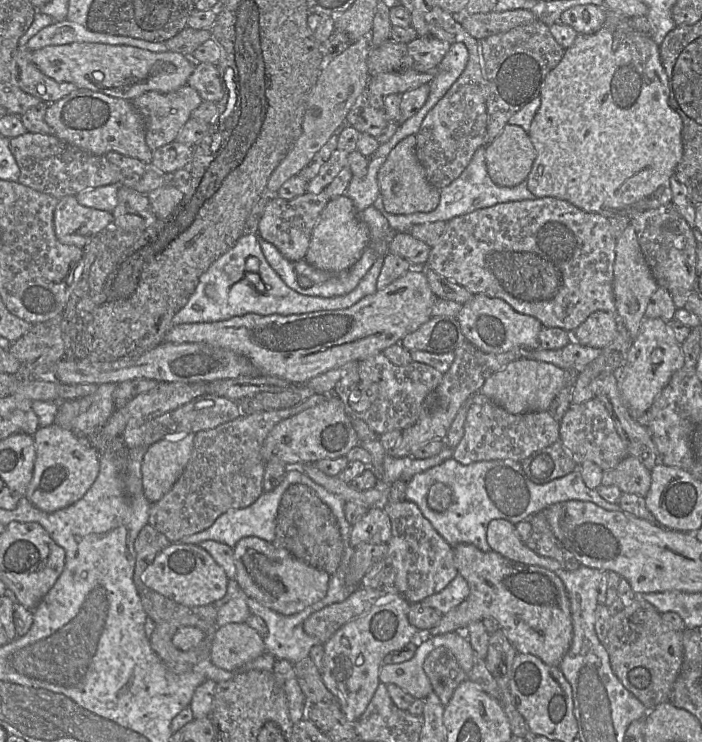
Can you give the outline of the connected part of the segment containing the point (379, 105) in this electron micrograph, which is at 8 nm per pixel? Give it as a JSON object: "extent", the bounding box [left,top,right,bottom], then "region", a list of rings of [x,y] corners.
{"extent":[346,89,388,138],"region":[[[365,89],[346,116],[346,123],[361,133],[378,138],[388,124],[384,97]]]}

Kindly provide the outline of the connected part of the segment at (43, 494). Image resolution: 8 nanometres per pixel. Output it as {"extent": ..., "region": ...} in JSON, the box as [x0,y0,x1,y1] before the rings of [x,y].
{"extent":[25,424,100,512],"region":[[[57,424],[39,427],[33,435],[36,446],[34,473],[25,497],[38,509],[54,512],[81,499],[96,480],[100,454],[89,443],[89,437],[78,437]]]}

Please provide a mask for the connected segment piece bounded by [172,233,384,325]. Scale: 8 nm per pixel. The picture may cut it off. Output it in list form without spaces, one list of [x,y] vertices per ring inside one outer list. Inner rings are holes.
[[[243,234],[231,249],[216,259],[200,276],[199,282],[188,302],[174,315],[172,325],[217,322],[249,313],[286,316],[349,308],[363,297],[377,291],[377,280],[383,262],[384,257],[379,256],[357,287],[345,295],[328,298],[308,296],[291,289],[270,266],[261,249],[258,234]],[[245,272],[253,272],[260,275],[264,284],[264,292],[258,291],[256,286],[245,278]],[[208,284],[216,286],[216,298],[211,298],[205,293],[205,288]]]

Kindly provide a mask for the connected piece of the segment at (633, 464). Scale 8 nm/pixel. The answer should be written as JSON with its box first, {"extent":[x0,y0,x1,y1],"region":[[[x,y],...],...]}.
{"extent":[614,455,651,496],"region":[[[627,455],[614,468],[614,485],[622,492],[646,496],[651,486],[651,472],[636,457]]]}

